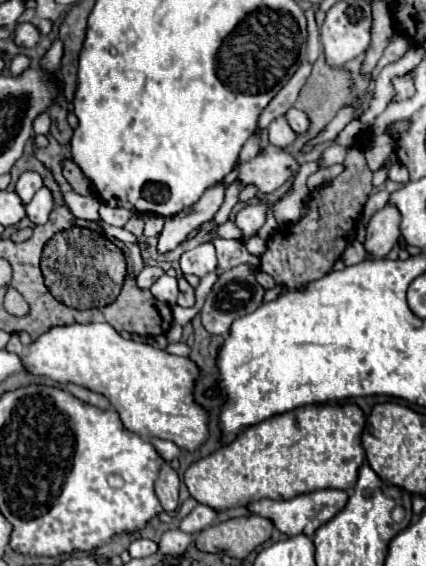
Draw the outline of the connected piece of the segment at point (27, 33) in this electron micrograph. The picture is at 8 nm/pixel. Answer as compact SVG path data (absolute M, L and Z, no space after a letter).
M20 23L16 29L16 45L20 47L34 47L40 39L40 31L32 23Z

